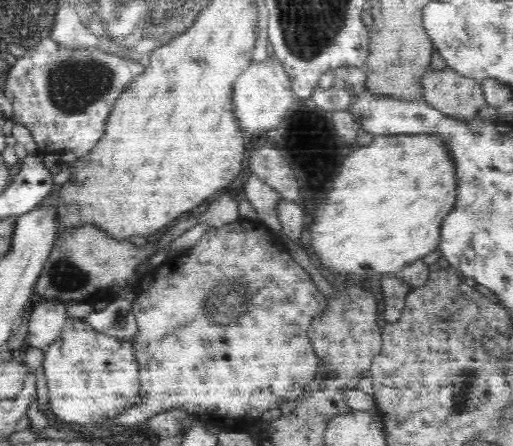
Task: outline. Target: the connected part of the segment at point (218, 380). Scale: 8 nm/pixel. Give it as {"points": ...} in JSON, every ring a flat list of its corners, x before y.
{"points":[[239,217,235,222,222,226,217,230,208,230,197,243,185,249,183,253,173,254,162,264,148,269,145,274,140,275,136,283,137,296,132,305,135,321,137,322,137,333,130,339,136,349,137,362,140,373,140,394,142,403,129,406,124,412,112,421,113,425,135,426,142,424,156,413,170,409,185,410,198,421,203,421,209,426,223,430,233,430,237,425,247,423,252,417,259,417,263,411,269,411,275,407,281,407,281,401,297,397,304,392,304,387,313,381,314,375,318,373,317,366,322,363,314,353,314,348,309,339,310,322,315,314,322,312,326,305,325,296,312,277,294,259,290,245,281,241,269,231,258,219,255,221]]}

